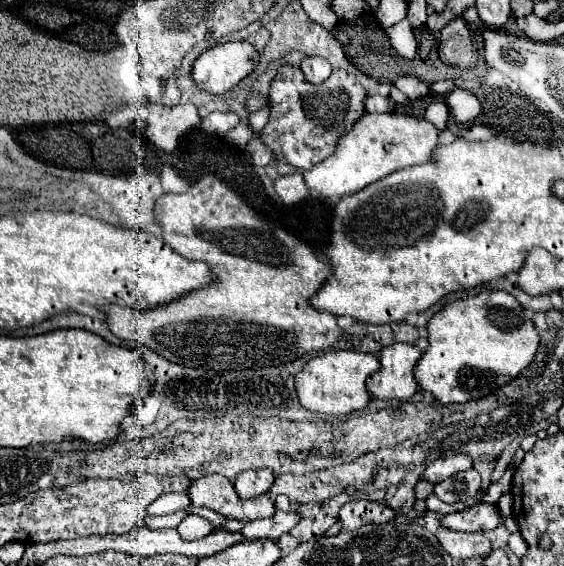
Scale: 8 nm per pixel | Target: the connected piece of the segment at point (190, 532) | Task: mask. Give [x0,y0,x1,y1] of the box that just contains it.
[176,515,214,541]

